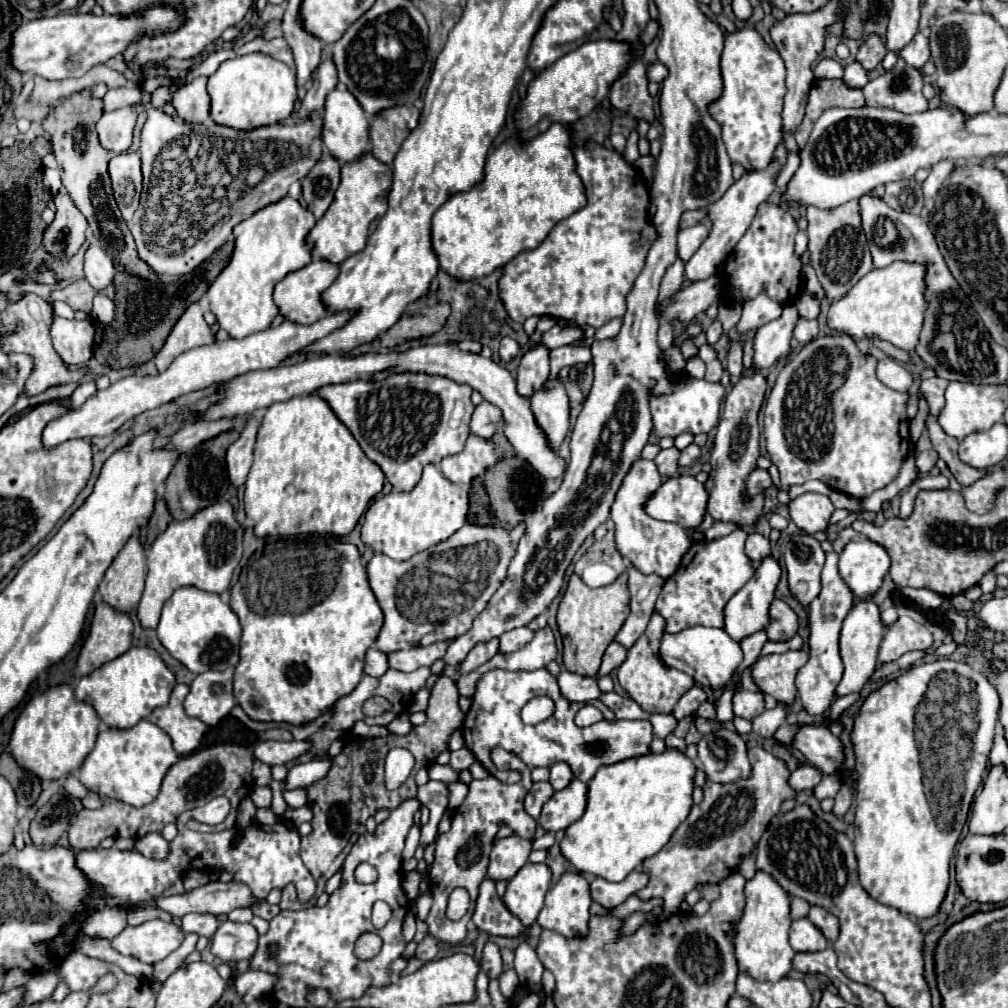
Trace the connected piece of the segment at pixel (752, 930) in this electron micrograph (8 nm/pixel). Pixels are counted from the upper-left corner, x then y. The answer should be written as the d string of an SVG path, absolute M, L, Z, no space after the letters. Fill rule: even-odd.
M757 872L753 880L745 884L745 912L743 918L735 924L737 934L735 934L735 956L739 962L739 970L751 974L757 980L769 980L777 982L785 978L791 972L791 960L795 956L795 950L789 944L789 926L791 926L791 916L789 916L789 896L767 876L765 872Z

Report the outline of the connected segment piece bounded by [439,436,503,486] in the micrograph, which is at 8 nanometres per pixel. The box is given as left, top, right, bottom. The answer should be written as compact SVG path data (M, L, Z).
M469 436L463 452L441 460L441 472L455 484L469 486L473 478L483 478L485 470L503 458L503 452L489 440Z

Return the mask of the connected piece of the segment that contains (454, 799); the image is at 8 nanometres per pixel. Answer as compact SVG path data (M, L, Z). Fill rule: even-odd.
M457 780L457 782L449 784L447 788L449 788L449 808L455 810L465 800L465 796L467 796L467 784Z

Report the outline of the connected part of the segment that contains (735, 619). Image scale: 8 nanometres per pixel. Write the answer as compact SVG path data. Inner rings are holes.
M767 556L763 558L763 562L757 566L755 570L755 576L727 602L727 608L725 608L725 632L735 640L735 642L741 642L743 638L759 632L759 630L765 630L769 626L769 606L775 598L775 588L779 584L779 578L781 578L781 568L779 564Z

